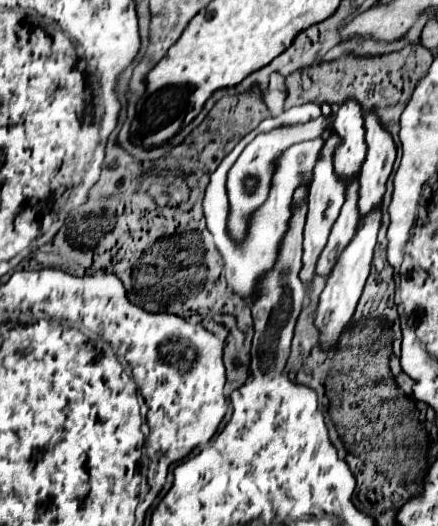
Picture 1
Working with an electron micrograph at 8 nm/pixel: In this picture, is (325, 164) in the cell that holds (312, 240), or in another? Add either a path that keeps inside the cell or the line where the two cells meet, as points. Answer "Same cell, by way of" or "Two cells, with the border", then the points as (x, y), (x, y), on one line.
Same cell, by way of (318, 202)

